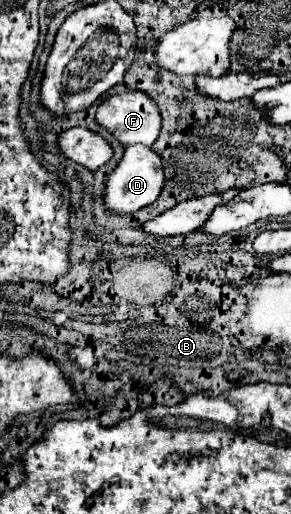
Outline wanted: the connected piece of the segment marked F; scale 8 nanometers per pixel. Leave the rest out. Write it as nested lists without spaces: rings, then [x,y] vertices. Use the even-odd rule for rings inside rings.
[[[123,92],[123,94],[115,94],[111,98],[107,98],[105,102],[99,104],[97,114],[95,114],[95,122],[99,126],[103,126],[107,132],[111,132],[125,148],[133,146],[133,144],[145,144],[151,146],[161,130],[161,114],[159,108],[153,100],[149,100],[149,96],[145,96],[143,92]]]

